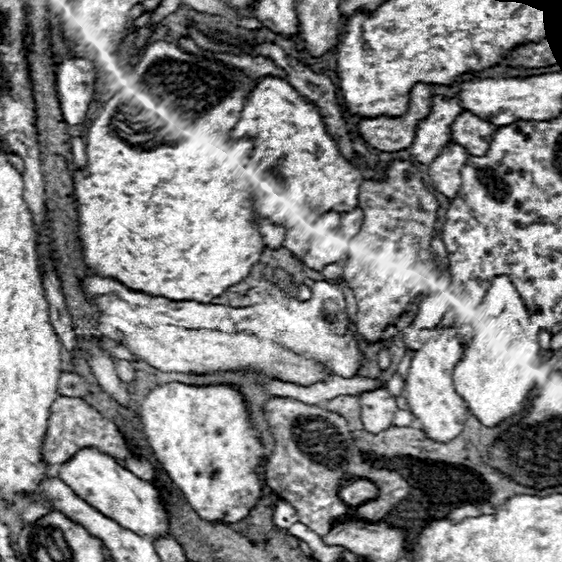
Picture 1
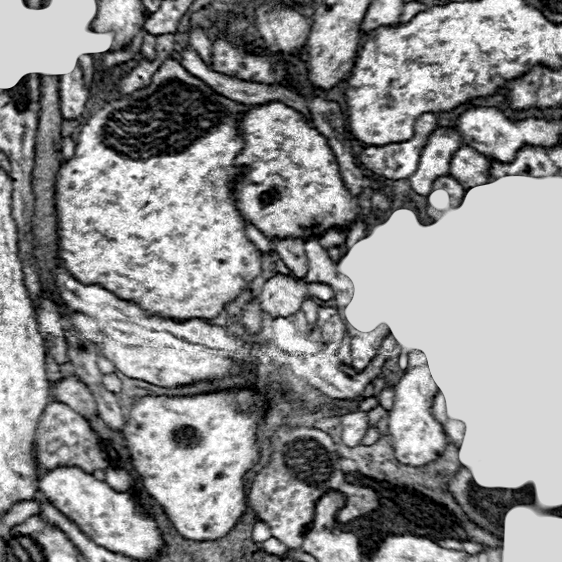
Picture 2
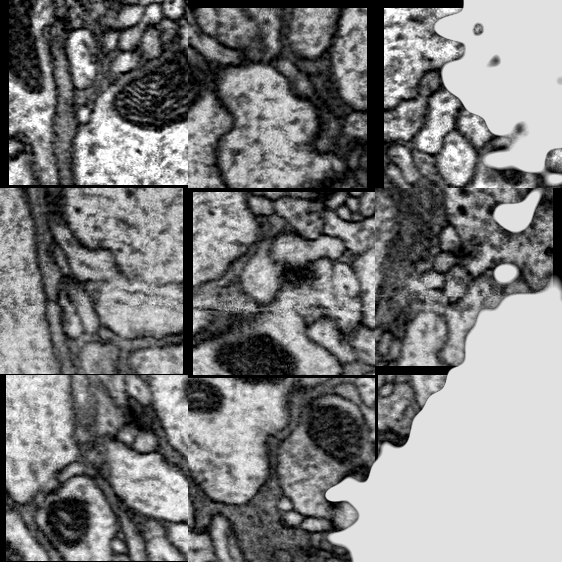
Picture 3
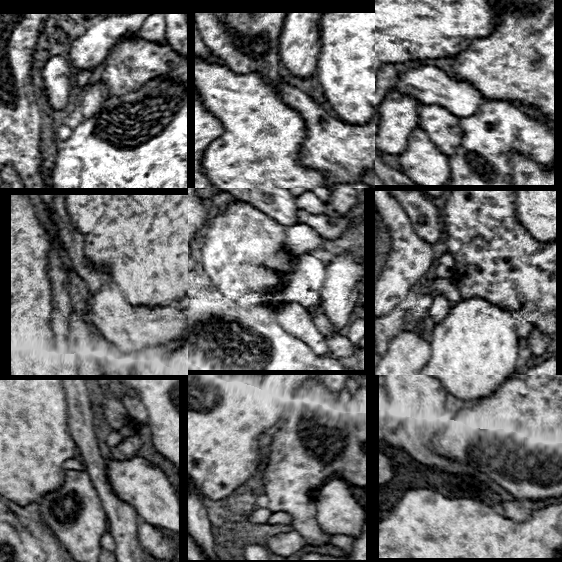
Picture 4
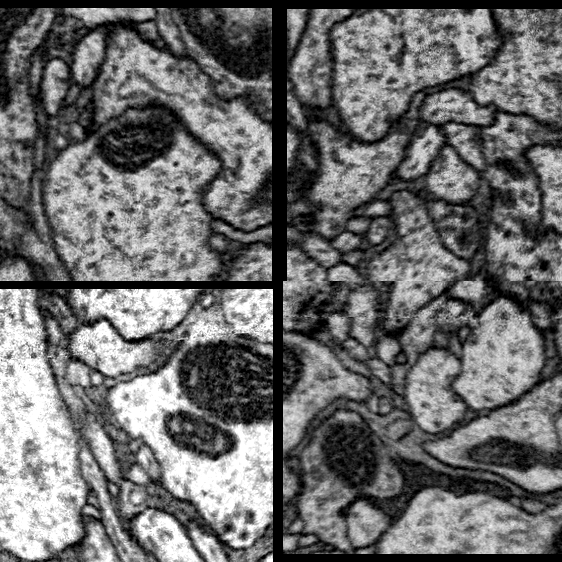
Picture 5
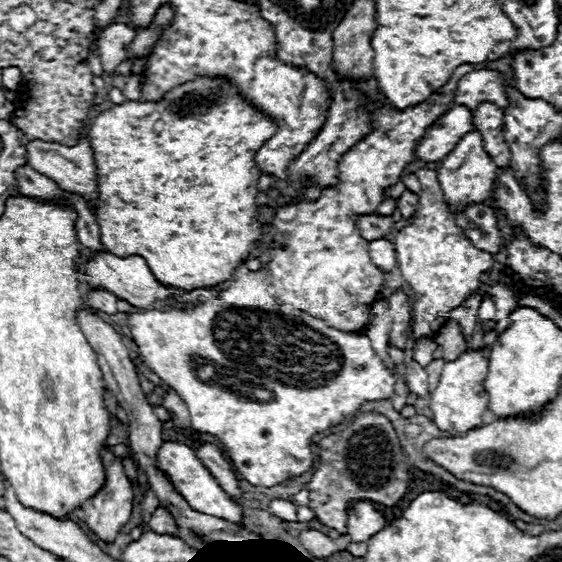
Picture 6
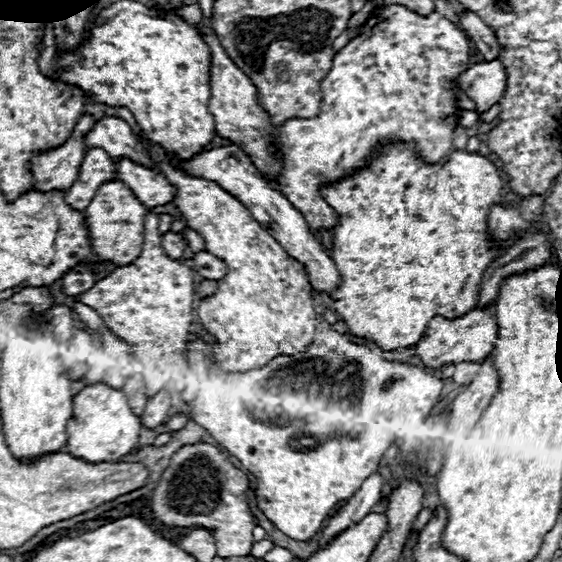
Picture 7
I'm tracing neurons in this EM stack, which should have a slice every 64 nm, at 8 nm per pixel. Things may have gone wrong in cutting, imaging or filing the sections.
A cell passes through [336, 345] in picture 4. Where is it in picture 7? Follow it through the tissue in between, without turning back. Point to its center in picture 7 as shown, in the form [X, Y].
[155, 409]

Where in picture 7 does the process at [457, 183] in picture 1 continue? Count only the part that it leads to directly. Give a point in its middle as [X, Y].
[115, 219]

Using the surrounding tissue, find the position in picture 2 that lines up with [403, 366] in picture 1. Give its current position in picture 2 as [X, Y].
[391, 388]

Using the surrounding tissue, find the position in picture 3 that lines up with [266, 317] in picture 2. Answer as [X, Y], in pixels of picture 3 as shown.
[273, 274]

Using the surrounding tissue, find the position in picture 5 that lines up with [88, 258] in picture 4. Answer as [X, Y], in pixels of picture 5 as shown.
[78, 295]

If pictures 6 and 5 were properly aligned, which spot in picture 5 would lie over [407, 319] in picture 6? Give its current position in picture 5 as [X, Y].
[368, 322]

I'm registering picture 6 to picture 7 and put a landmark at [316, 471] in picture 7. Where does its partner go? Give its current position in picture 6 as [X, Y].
[243, 416]

